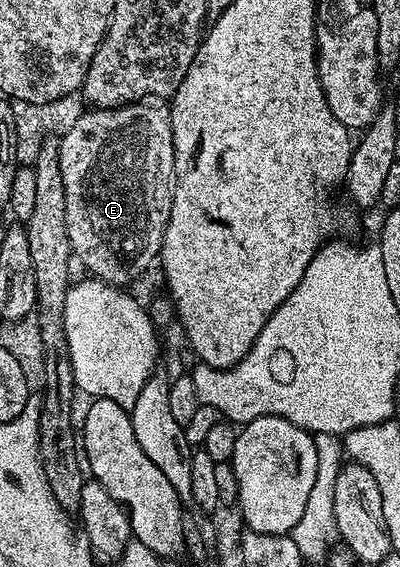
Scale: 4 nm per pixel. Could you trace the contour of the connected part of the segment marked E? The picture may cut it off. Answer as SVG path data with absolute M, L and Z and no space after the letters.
M146 99L143 101L135 101L127 105L118 105L115 109L95 109L90 108L89 113L85 113L82 117L77 117L73 121L73 126L66 131L65 134L60 134L59 137L59 167L61 168L61 174L63 175L63 187L65 188L65 198L67 199L67 235L69 236L69 248L72 256L77 257L90 269L92 276L98 281L105 281L109 285L115 285L118 287L129 287L129 284L148 267L149 264L156 262L161 256L161 244L163 243L163 235L167 231L167 223L171 219L171 203L173 202L173 188L177 185L175 179L175 147L173 146L173 132L171 131L171 115L169 114L169 105L162 103L157 99Z

